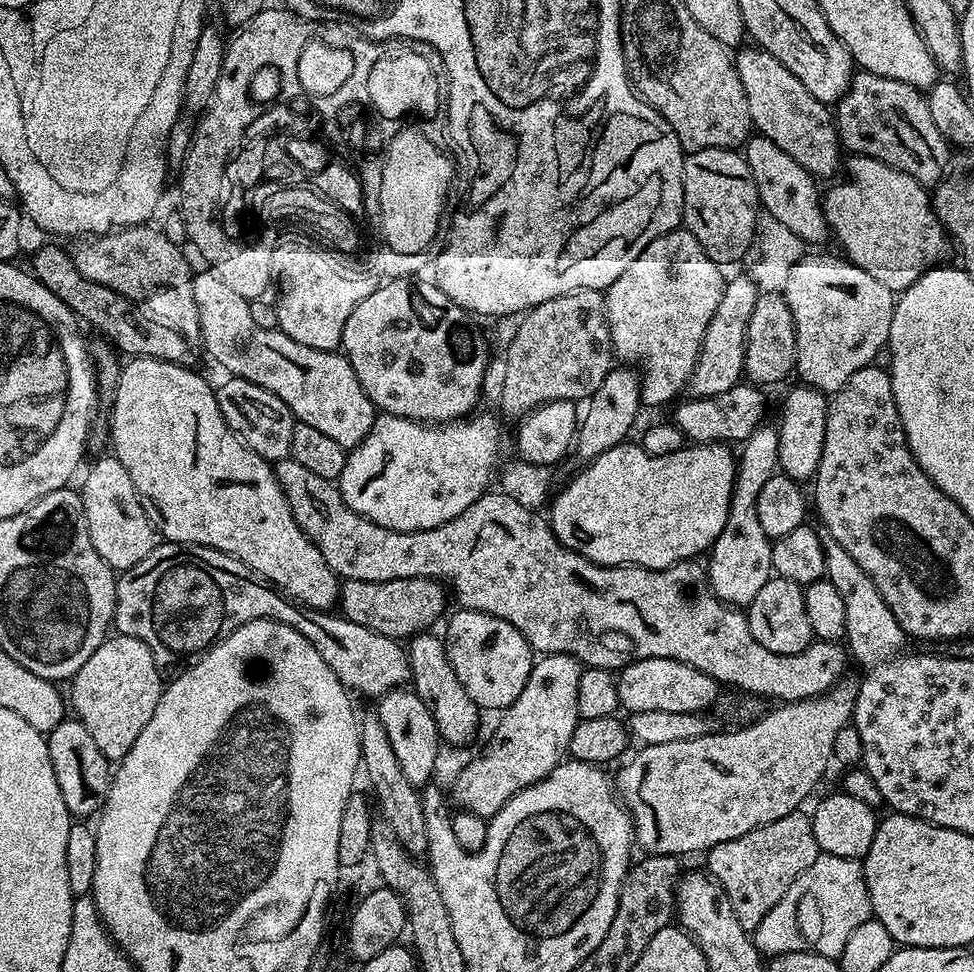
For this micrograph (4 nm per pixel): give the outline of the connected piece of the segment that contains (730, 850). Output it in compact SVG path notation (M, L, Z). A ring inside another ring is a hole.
M797 810L786 814L786 818L778 818L778 822L770 822L766 826L758 826L750 830L750 834L742 834L742 838L722 842L709 848L706 853L707 871L724 888L725 894L734 906L734 914L738 914L738 922L742 922L742 930L755 933L756 928L778 906L782 894L790 890L790 886L822 855L818 842L814 838L812 817Z

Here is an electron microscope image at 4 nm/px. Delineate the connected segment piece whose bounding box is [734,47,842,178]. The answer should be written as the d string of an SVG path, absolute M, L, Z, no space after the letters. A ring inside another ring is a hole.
M741 47L734 59L738 78L742 78L742 90L746 90L746 102L750 102L750 118L755 131L761 136L770 138L774 146L782 146L798 166L817 178L837 175L836 167L840 164L842 145L836 132L836 122L829 105L824 104L774 54L755 47ZM756 51L756 52L755 52Z

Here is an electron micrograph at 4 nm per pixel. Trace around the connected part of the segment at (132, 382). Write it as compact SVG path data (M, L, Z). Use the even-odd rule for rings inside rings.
M138 356L129 359L121 367L116 390L110 396L112 417L109 418L108 424L112 427L111 451L118 458L118 462L122 462L122 466L126 466L126 474L130 474L130 482L134 482L134 490L140 495L140 501L150 522L165 541L173 544L200 544L203 548L213 548L238 558L246 566L250 566L250 570L262 574L262 578L266 578L285 596L295 600L298 604L303 604L305 608L335 609L340 597L341 581L334 574L334 570L330 570L330 566L326 566L326 558L322 558L318 546L314 546L314 542L310 542L310 538L298 526L298 522L294 522L294 514L286 502L286 494L278 482L275 467L269 461L263 460L258 454L254 454L254 450L247 448L234 434L234 430L230 430L230 426L226 426L226 418L222 418L222 410L218 410L213 385L208 385L198 373L191 372L191 370L191 367L182 364L171 364L165 360Z

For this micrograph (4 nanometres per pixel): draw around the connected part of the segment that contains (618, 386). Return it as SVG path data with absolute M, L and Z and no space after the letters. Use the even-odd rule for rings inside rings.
M628 366L613 367L606 374L605 381L594 390L586 406L588 409L585 412L583 409L574 441L574 456L576 452L581 465L590 463L598 454L623 444L629 439L628 431L631 430L640 408L642 409L639 375Z

